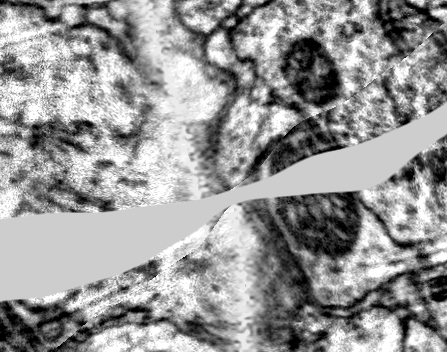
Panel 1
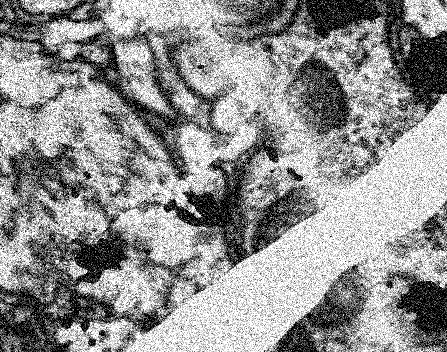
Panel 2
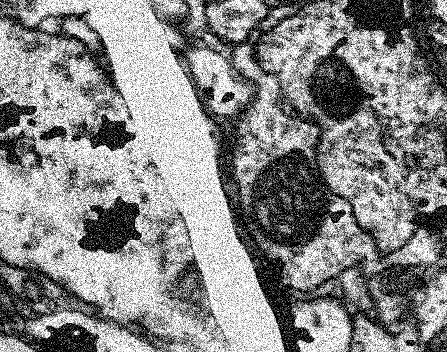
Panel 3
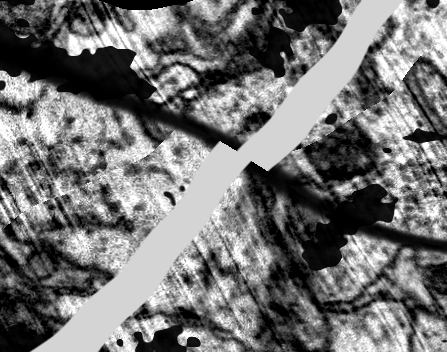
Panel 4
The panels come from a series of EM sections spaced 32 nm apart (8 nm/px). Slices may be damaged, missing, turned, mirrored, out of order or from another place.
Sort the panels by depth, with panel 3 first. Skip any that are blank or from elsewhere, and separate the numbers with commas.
3, 1, 2, 4

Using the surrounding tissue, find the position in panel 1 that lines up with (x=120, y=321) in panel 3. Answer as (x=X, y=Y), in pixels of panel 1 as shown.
(x=174, y=323)

